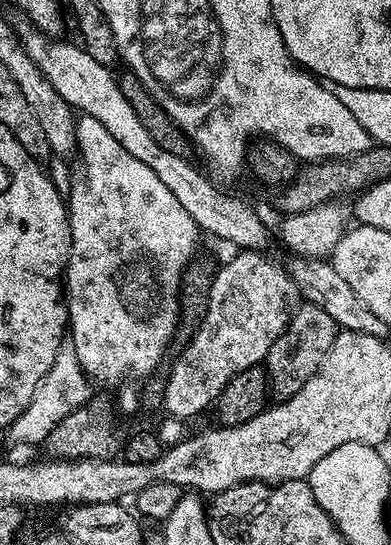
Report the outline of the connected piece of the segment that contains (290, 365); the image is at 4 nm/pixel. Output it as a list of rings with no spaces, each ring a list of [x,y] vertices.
[[[309,303],[301,304],[296,312],[293,313],[287,329],[282,331],[282,335],[270,347],[270,351],[268,352],[266,358],[266,376],[271,392],[273,394],[277,393],[277,398],[280,399],[287,399],[294,396],[313,375],[320,372],[322,359],[326,359],[326,351],[330,351],[337,332],[337,323],[326,311],[322,311],[320,307]]]

